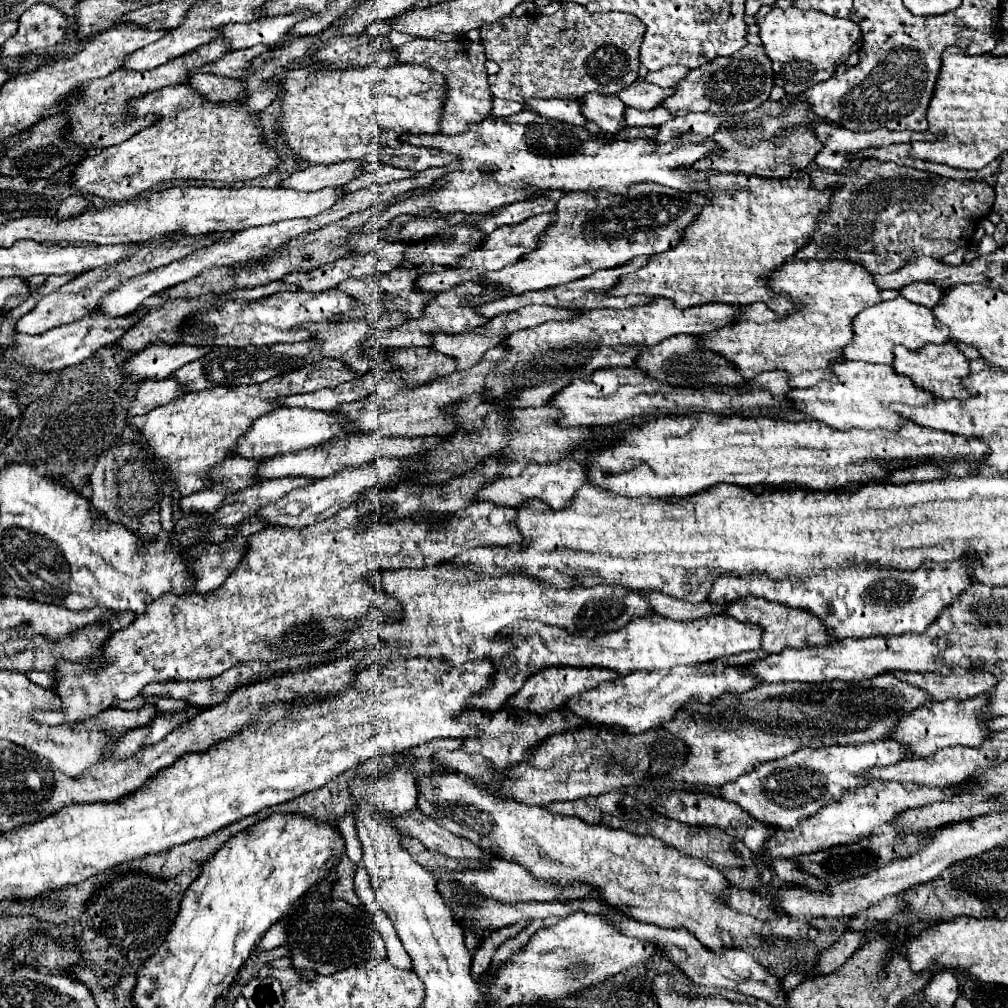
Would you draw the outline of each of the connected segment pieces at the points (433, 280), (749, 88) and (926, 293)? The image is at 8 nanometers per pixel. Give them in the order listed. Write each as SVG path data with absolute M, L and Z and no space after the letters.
M424 274L418 278L418 288L422 292L444 292L448 288L452 288L452 280L442 280L442 284L446 282L446 286L440 284L442 276L436 276L436 274Z
M748 44L742 50L738 50L732 56L722 56L716 58L696 70L692 70L684 80L680 80L678 84L678 92L674 96L670 96L668 100L664 100L664 108L668 108L672 112L672 116L686 116L688 112L708 112L708 114L738 114L738 112L748 112L758 108L762 102L768 100L770 90L774 88L774 72L772 72L772 64L764 52L764 46L754 46Z
M912 282L902 288L902 296L914 304L934 308L936 304L940 304L940 298L944 298L944 290L946 288L940 288L936 284L928 284L928 282Z

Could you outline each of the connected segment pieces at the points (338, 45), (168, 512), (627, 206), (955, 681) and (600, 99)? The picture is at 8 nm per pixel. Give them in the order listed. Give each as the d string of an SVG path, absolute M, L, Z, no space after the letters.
M362 32L360 36L350 36L344 40L344 36L334 36L324 42L324 46L316 52L318 62L328 62L336 66L392 66L398 64L394 58L394 46L384 36L370 36Z
M166 494L164 498L162 498L162 510L160 510L160 520L162 520L162 528L166 530L166 532L172 532L172 506L170 506L170 496Z
M636 184L630 188L628 196L570 192L558 200L558 222L540 236L538 248L514 266L486 272L482 278L488 278L490 286L484 288L484 294L474 302L482 304L502 298L506 288L510 294L522 294L528 290L560 286L596 270L622 266L634 256L658 254L674 248L680 242L680 232L684 232L684 228L700 216L700 208L704 208L704 204L708 204L708 196L704 194L678 192L660 184Z
M956 668L954 674L942 676L942 674L920 674L920 672L890 671L902 682L910 682L912 686L918 686L932 694L936 700L966 700L972 696L978 696L980 692L990 692L996 688L996 676L986 670L962 670Z
M588 94L584 96L584 116L590 122L596 122L608 136L618 134L626 128L624 124L624 102L618 96L602 96L602 94Z

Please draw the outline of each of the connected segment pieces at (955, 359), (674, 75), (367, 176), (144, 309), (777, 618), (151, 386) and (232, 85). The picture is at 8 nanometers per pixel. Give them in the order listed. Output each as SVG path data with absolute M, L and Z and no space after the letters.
M946 342L946 344L928 344L916 352L906 350L904 346L894 348L894 370L898 374L904 374L914 380L920 388L926 388L940 398L962 398L968 394L958 394L958 388L962 386L962 378L970 374L970 360L958 350L956 344Z
M668 66L658 72L650 72L646 76L646 80L652 84L658 84L660 88L674 88L678 84L678 80L684 78L688 72L690 72L690 68L684 68L684 66Z
M364 164L364 172L346 184L346 192L354 192L360 188L368 188L370 184L390 184L394 180L404 180L404 178L414 178L416 172L408 172L402 168L392 168L388 164Z
M162 290L156 296L150 296L148 300L144 300L144 304L140 304L140 308L136 308L132 314L126 314L126 316L106 316L104 312L96 312L92 316L86 316L84 320L76 320L72 324L62 324L62 326L50 328L44 334L36 334L36 336L32 336L32 334L18 334L18 342L14 346L10 346L10 352L6 354L6 358L8 360L16 360L22 366L40 368L44 372L62 370L62 368L80 364L86 358L90 358L98 348L114 344L118 338L122 338L122 334L128 328L132 328L132 324L136 324L142 316L146 316L148 312L160 308L168 300L164 296L164 292L168 292L168 290Z
M746 596L742 600L734 600L734 602L728 604L726 614L738 618L740 622L760 624L766 630L764 636L762 636L762 648L768 654L782 652L788 646L792 646L792 648L804 648L804 646L812 646L812 644L832 642L832 636L828 636L828 632L824 632L824 628L820 628L820 622L816 620L816 616L812 616L812 612L800 612L796 608L788 608L788 606L776 604L776 602L768 602L764 598Z
M168 376L164 380L146 380L140 384L136 402L128 412L132 416L138 416L138 414L150 412L152 408L158 408L160 404L168 404L186 394L190 394L190 392L184 392L184 388L180 388L180 384L174 376Z
M200 72L192 76L190 86L208 100L236 100L236 96L244 96L244 80L226 78L210 72Z

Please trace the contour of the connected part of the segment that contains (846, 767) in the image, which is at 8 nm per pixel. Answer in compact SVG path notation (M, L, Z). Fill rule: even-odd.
M880 740L880 742L864 742L850 746L822 746L808 748L802 746L794 754L786 758L778 758L766 764L756 766L752 772L742 774L738 780L728 782L720 788L720 794L726 800L740 804L748 814L764 824L772 824L776 828L790 830L804 816L812 816L812 812L820 812L824 804L832 804L840 792L848 788L860 788L866 782L874 782L864 778L864 772L872 766L888 766L896 764L910 756L910 748L906 744L898 744L896 740Z

